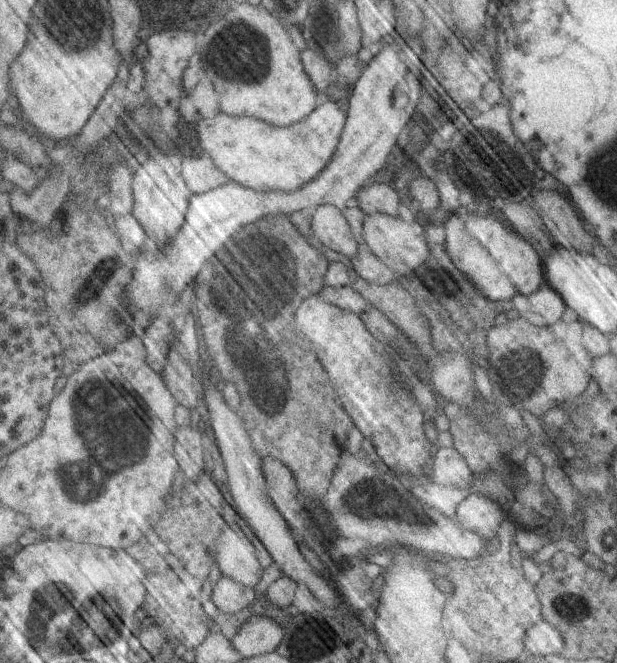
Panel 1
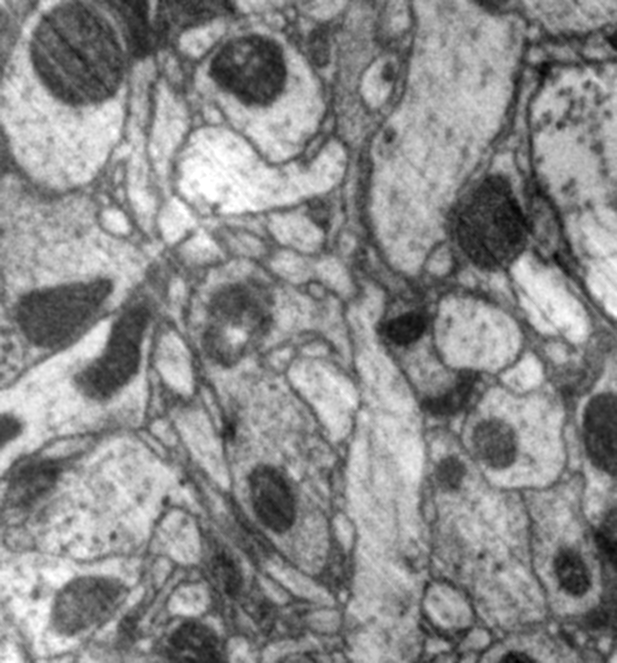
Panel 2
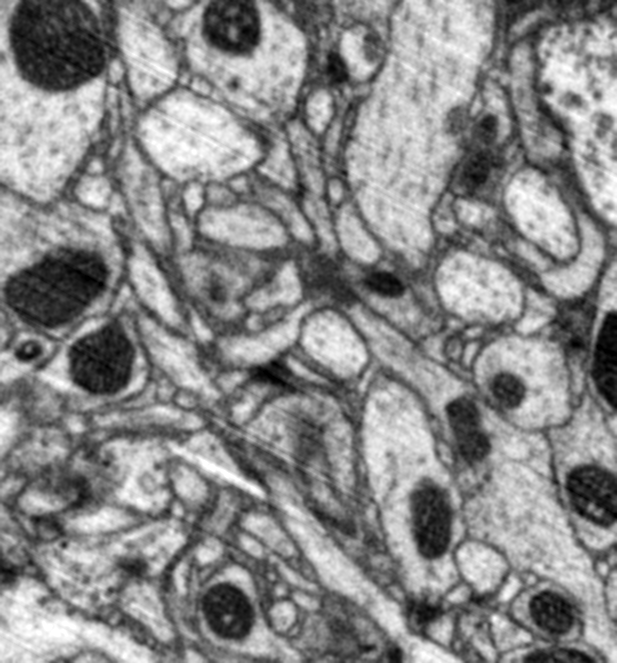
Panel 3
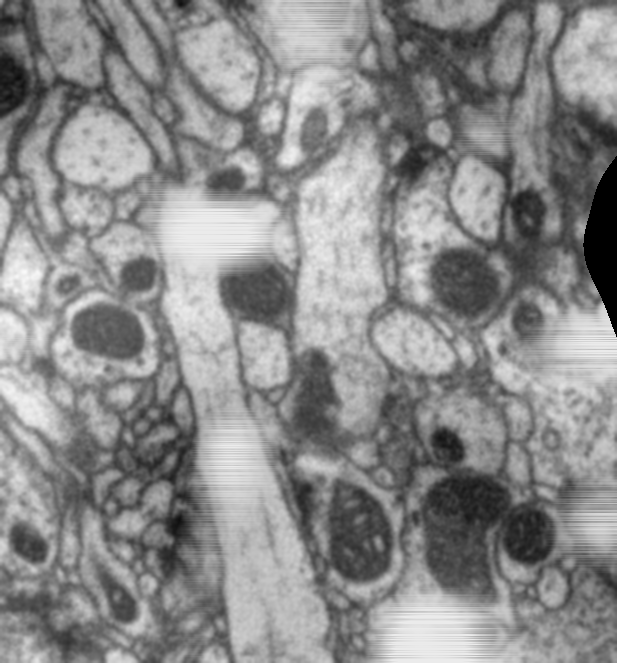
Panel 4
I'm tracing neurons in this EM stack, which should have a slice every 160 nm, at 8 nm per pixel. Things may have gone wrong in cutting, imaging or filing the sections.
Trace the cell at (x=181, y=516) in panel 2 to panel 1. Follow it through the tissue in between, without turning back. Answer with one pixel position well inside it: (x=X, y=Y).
(x=236, y=559)

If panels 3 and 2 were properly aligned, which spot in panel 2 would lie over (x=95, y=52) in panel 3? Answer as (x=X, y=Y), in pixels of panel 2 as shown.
(x=112, y=74)

